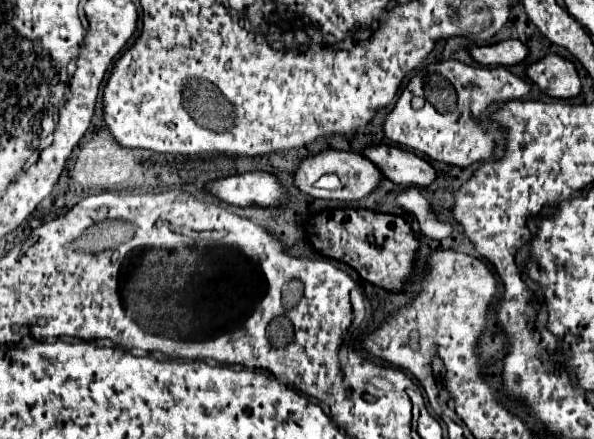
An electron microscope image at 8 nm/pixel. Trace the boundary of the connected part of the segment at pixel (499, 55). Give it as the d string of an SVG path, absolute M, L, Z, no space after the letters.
M508 39L508 41L498 41L494 45L470 45L468 53L474 61L482 65L516 65L520 63L526 55L528 49L518 41L518 39Z

